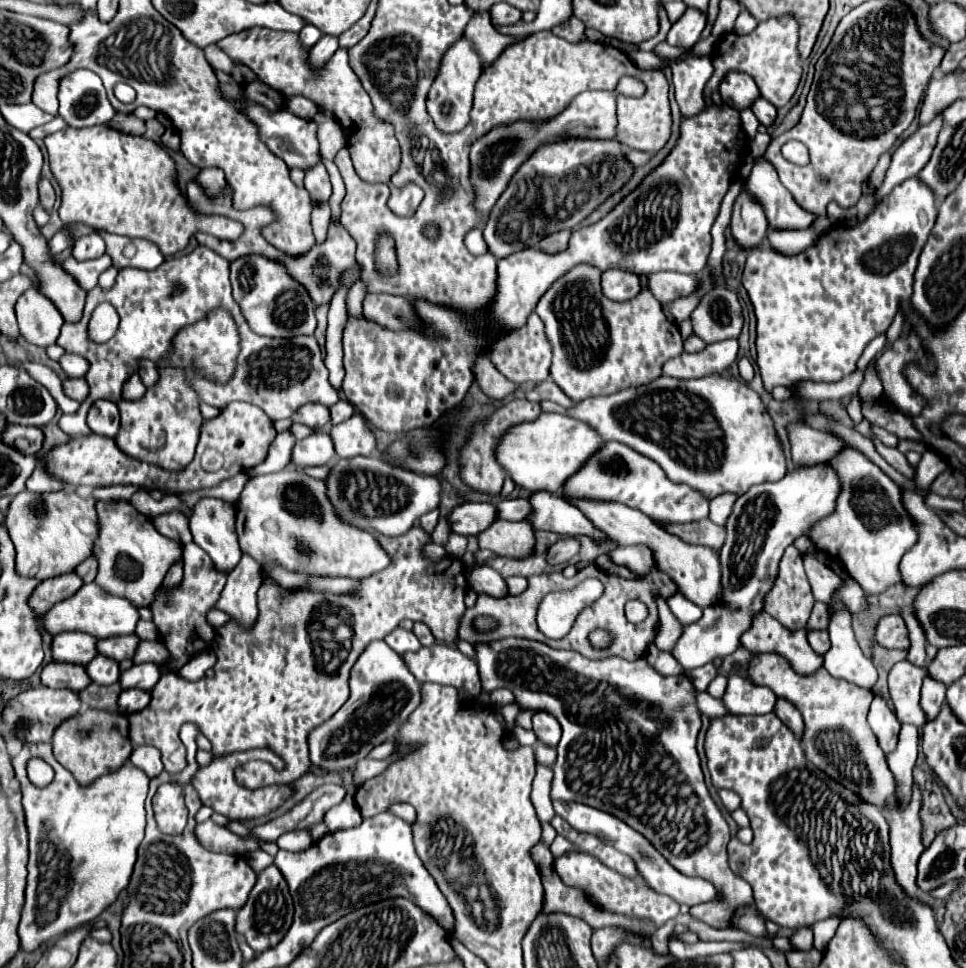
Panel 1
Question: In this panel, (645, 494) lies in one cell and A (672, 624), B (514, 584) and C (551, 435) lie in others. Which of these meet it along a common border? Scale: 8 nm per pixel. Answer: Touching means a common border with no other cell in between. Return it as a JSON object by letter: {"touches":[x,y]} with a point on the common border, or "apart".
{"A":"apart","B":"apart","C":{"touches":[580,467]}}

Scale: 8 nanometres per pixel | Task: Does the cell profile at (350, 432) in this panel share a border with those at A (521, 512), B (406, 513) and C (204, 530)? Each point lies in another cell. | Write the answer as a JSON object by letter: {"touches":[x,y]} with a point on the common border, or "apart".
{"A":"apart","B":{"touches":[357,455]},"C":"apart"}

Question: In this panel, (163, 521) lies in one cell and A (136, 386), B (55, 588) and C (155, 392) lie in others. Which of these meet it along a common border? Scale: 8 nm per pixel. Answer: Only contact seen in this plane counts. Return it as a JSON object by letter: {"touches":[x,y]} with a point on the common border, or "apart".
{"A":"apart","B":"apart","C":"apart"}

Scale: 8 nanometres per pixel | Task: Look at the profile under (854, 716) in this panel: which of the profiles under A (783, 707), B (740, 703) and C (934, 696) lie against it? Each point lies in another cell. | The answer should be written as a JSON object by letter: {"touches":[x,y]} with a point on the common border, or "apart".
{"A":{"touches":[799,711]},"B":{"touches":[761,685]},"C":"apart"}

